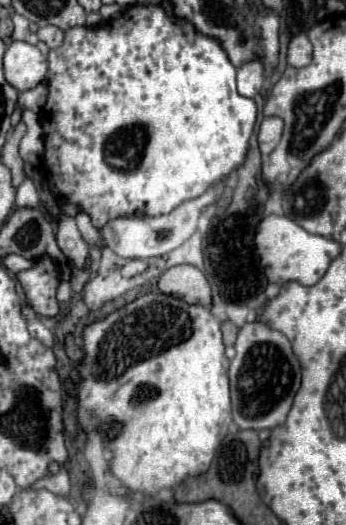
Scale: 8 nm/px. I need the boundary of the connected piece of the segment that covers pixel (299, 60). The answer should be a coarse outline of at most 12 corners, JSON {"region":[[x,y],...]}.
{"region":[[297,33],[287,49],[287,63],[311,63],[311,43]]}

